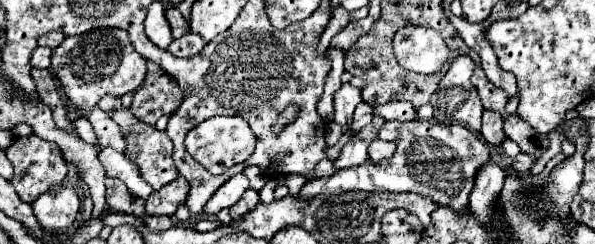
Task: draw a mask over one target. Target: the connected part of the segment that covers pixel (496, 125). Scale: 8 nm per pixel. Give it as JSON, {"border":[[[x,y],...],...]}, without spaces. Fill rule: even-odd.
{"border":[[[484,110],[482,116],[482,130],[484,130],[484,138],[488,144],[492,146],[500,146],[502,140],[506,138],[503,130],[503,120],[498,112],[494,110]]]}

